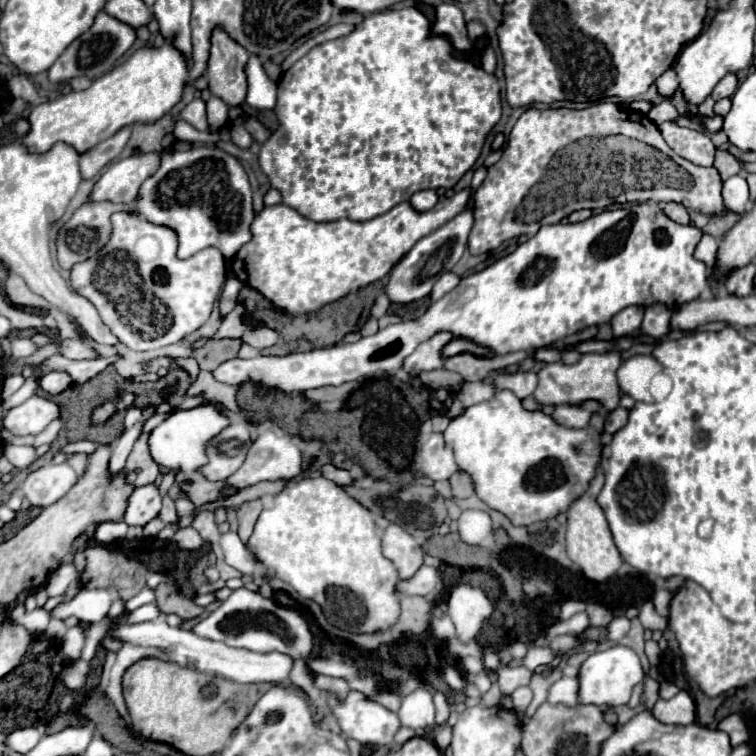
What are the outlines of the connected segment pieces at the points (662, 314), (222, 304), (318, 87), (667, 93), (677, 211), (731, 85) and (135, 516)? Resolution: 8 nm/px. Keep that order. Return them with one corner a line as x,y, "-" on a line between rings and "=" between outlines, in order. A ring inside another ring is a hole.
653,304
645,308
645,320
641,332
653,338
663,338
671,332
671,310
663,304
=
227,276
227,282
225,282
225,288
221,292
221,300
219,300
219,308
221,308
221,314
227,316
235,304
237,304
237,296
239,296
239,290
243,288
243,284
235,278
235,276
=
413,6
401,10
391,8
365,16
365,20
359,22
351,34
313,46
279,78
277,84
279,84
279,94
277,94
275,114
279,118
279,130
275,130
273,136
261,144
259,166
267,174
271,186
281,192
283,204
295,208
301,216
313,222
331,222
339,218
363,222
389,212
393,206
409,200
419,190
453,188
459,182
459,178
477,162
487,134
501,118
501,98
499,98
501,94
497,78
493,74
487,74
483,68
471,64
469,60
457,60
451,54
449,42
443,36
435,36
431,32
429,18
=
667,68
667,70
655,80
655,86
657,86
659,96
663,96
663,98
671,98
671,96
677,92
677,88
679,88
675,68
=
667,202
667,204
663,204
663,212
665,212
671,220
675,220
675,222
679,222
679,224
689,224
689,214
687,214
687,210
685,210
683,204
=
727,74
725,78
719,80
719,84
713,88
711,98
713,100
721,100
721,98
729,98
733,96
737,90
737,76
735,74
=
155,484
141,486
129,498
125,522
127,526
145,526
159,514
159,510
161,510
159,488

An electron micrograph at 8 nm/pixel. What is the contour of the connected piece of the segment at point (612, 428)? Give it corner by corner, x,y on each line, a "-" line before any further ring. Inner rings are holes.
621,406
615,408
605,420
605,432
615,434
619,428
623,428
627,424
627,416
629,416
629,412
625,408
621,408

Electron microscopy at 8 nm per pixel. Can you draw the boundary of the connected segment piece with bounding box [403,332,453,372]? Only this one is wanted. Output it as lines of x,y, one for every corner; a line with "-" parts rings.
437,332
437,336
431,336
429,340
421,342
413,354
405,358
403,370
405,372
423,372
423,370
435,370
443,366
443,346
453,338
451,332

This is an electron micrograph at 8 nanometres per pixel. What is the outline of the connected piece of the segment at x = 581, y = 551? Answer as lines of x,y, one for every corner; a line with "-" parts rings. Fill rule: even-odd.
597,468
597,476
593,476
593,480
589,482
589,492
585,492
581,498
577,498
569,510
567,510
567,532
565,532
565,540
567,540
567,554
569,558
581,566
583,574
589,580
595,582
603,582
609,580
617,574
619,566
623,564
621,554
613,542
609,524
605,520
605,514
601,510
601,506
595,502
601,486
603,486
605,478
603,478
603,468

